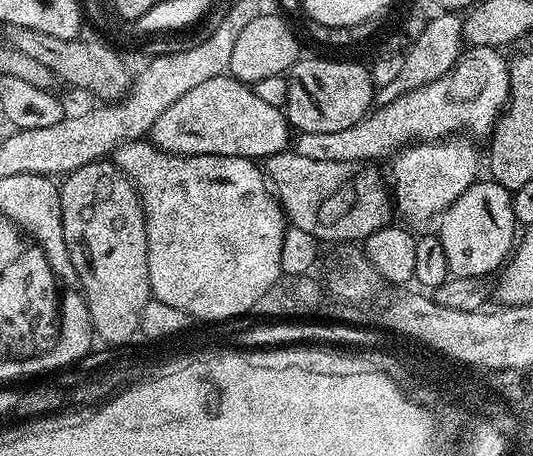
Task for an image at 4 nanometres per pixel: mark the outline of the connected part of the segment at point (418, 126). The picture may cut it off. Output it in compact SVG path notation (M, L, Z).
M473 46L465 49L459 60L446 72L422 88L414 88L393 102L377 105L358 124L342 128L342 132L310 132L295 139L295 153L310 160L342 160L371 163L372 158L395 155L417 140L443 140L449 136L468 134L491 135L505 106L510 88L509 59L503 58L494 46Z

